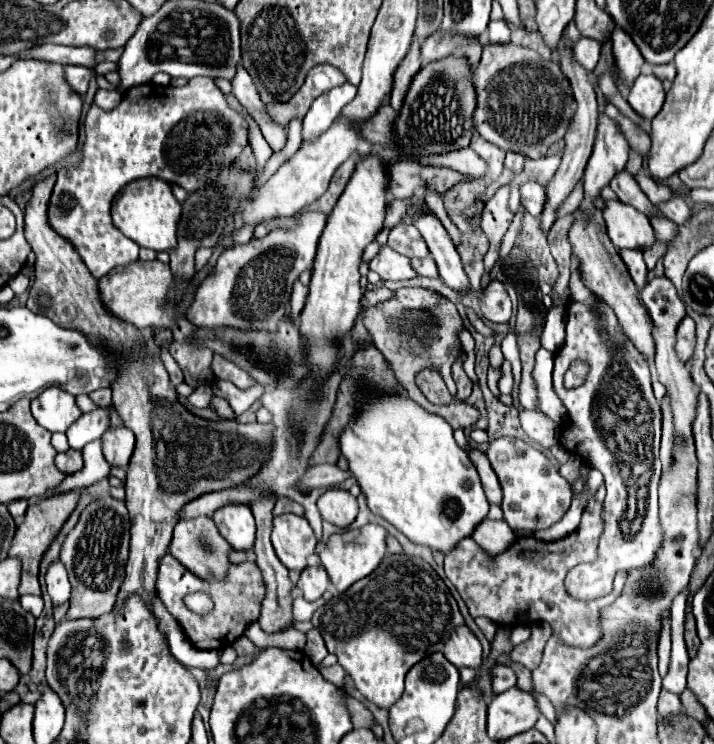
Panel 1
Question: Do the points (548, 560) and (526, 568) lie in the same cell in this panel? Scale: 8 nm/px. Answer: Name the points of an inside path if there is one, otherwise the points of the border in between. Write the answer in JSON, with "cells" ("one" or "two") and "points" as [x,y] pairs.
{"cells":"one","points":[[539,569]]}

